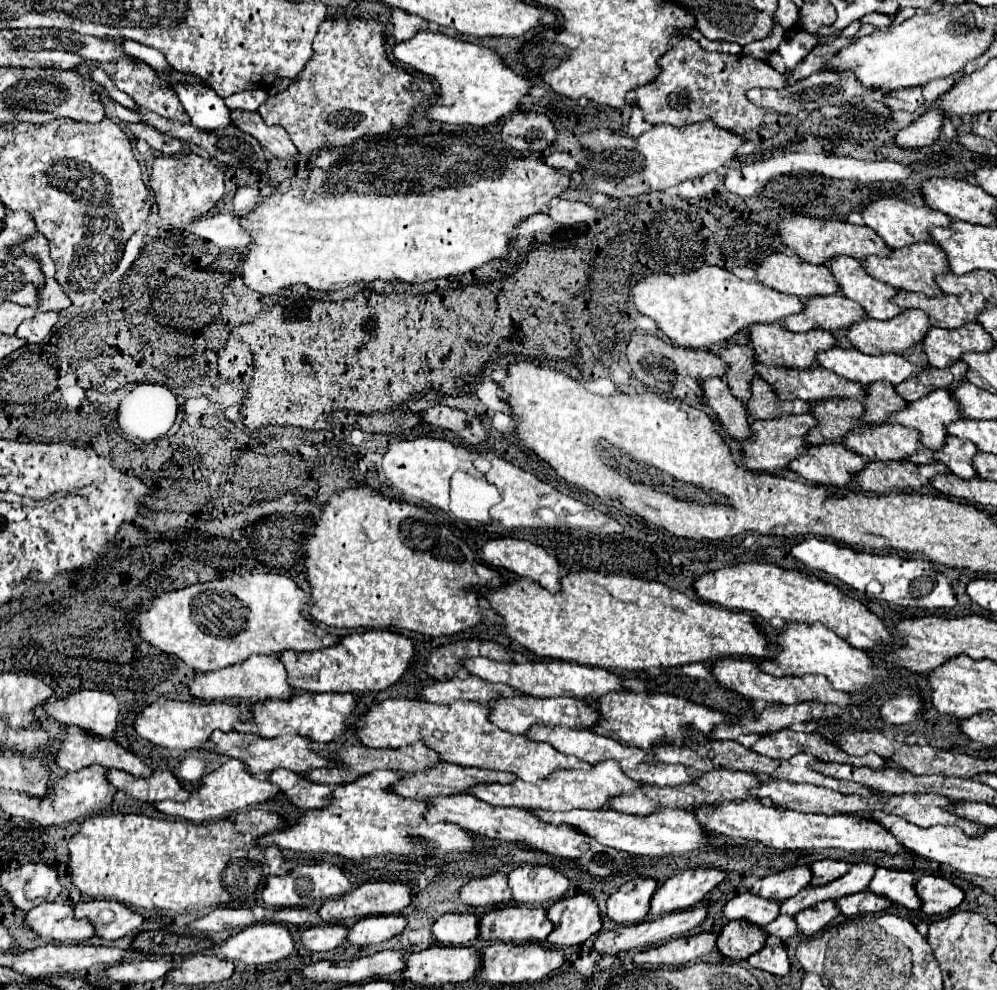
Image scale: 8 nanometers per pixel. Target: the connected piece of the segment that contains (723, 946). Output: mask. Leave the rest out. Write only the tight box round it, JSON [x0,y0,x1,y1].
[716,920,766,962]

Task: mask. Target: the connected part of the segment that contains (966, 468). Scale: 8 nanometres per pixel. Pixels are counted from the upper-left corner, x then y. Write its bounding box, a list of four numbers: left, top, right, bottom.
[932,436,978,480]

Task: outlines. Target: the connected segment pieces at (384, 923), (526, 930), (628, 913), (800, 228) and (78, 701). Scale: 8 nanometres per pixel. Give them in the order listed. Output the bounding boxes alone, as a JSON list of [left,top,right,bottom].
[[346,916,406,948],[478,906,552,944],[606,880,656,924],[778,216,890,264],[46,690,120,738]]

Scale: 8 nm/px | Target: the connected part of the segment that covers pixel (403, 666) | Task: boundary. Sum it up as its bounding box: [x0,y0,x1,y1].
[280,630,414,694]

